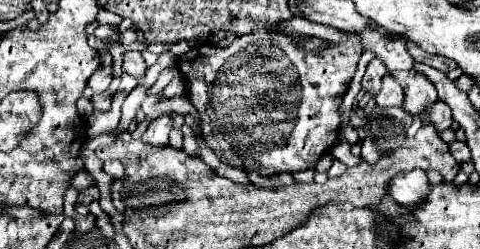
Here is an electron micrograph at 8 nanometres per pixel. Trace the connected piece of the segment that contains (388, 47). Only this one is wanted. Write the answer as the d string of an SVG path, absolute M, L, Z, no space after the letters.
M363 30L361 38L363 38L363 48L373 50L375 56L379 56L385 62L389 72L413 68L415 60L409 56L407 46L401 38L387 38L381 32L373 32L373 30Z

